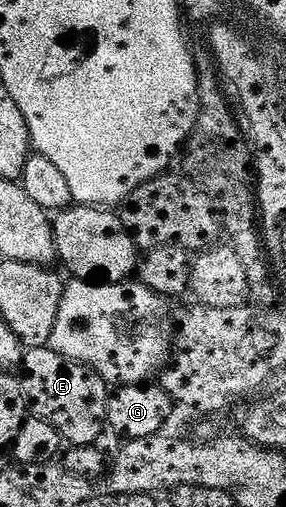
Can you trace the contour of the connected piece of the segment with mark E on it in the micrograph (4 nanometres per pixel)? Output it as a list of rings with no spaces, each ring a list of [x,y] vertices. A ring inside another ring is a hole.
[[[50,345],[32,346],[23,353],[20,381],[33,417],[48,420],[52,428],[71,446],[97,443],[106,426],[108,384],[83,362],[60,356]]]

